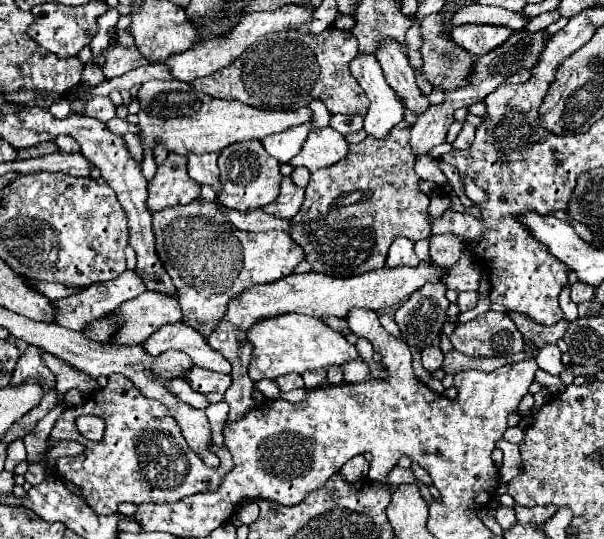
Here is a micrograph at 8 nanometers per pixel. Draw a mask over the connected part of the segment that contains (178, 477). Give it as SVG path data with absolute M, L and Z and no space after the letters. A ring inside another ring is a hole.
M110 375L108 381L108 387L98 393L92 393L84 405L68 407L56 419L54 429L48 437L48 445L60 441L78 441L84 445L84 451L80 455L60 457L54 463L54 471L62 481L68 481L78 487L86 503L98 515L114 513L122 501L136 505L174 503L182 497L208 491L210 483L212 489L216 489L220 485L220 479L233 469L232 456L226 447L215 445L215 452L221 455L220 467L206 467L198 453L194 453L186 445L186 439L180 435L178 423L174 421L174 417L170 417L168 409L160 401L146 399L126 377ZM84 413L92 413L106 419L106 433L100 443L84 439L78 433L76 417Z

